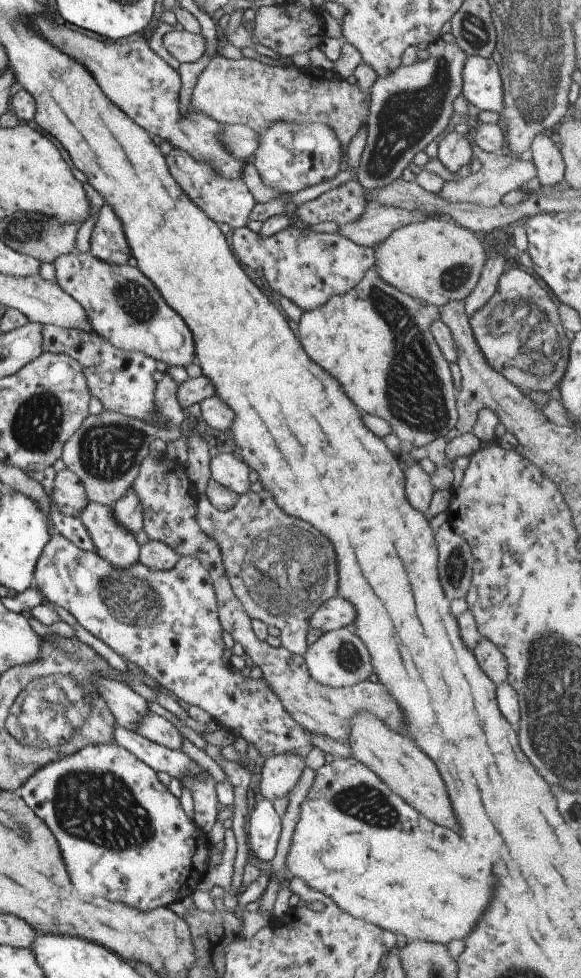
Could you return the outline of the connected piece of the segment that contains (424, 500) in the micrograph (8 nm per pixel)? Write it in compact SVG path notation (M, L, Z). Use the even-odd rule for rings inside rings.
M417 464L404 471L404 493L411 508L423 514L429 508L429 500L434 490L427 476Z

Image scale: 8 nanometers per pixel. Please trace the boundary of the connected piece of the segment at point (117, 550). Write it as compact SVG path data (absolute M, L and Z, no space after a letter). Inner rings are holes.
M89 501L87 506L78 514L78 518L89 534L95 552L111 566L122 569L138 560L140 546L133 533L116 523L111 506Z

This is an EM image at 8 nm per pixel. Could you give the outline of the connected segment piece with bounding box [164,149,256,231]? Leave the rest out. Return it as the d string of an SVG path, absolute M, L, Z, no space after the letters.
M171 149L164 157L169 174L175 179L187 198L215 224L228 224L231 230L245 227L247 215L256 202L241 178L228 181L219 177L209 166L193 161L187 154Z

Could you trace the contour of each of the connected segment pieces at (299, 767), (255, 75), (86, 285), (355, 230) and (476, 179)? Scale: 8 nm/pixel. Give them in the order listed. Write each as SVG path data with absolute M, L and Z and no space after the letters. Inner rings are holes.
M281 753L267 757L259 772L259 792L265 800L285 797L297 784L297 778L304 768L304 759L292 753Z
M218 54L213 56L207 65L204 66L202 72L197 78L197 82L192 89L192 94L190 96L189 111L201 111L204 112L207 116L210 116L212 119L215 119L221 125L243 125L259 134L262 133L269 125L273 125L274 122L284 122L284 123L293 123L294 125L308 125L311 123L321 123L325 126L328 126L333 134L336 136L338 143L341 145L341 148L347 148L347 143L355 134L361 126L366 125L366 120L368 117L368 112L370 108L370 94L364 93L356 84L349 84L346 79L342 79L334 71L325 71L320 68L312 67L311 65L305 66L305 68L290 68L282 66L271 66L269 64L264 64L254 59L248 59L246 57L241 57L240 59L226 59Z
M90 252L58 256L52 262L59 288L78 302L86 312L95 334L127 352L140 351L168 367L193 363L193 338L183 320L163 302L155 286L131 266L110 265L97 260ZM155 302L155 312L153 310Z
M369 204L355 222L339 225L337 234L356 245L373 247L385 240L394 230L431 216L436 214Z
M471 130L463 135L466 136L471 148L471 155L477 158L481 164L480 169L464 178L457 178L453 181L445 181L441 190L437 193L443 200L450 203L464 202L475 203L484 207L496 207L501 202L503 194L510 190L519 189L523 184L527 184L531 178L536 176L536 170L530 158L512 159L502 154L485 152L477 146L472 138Z

